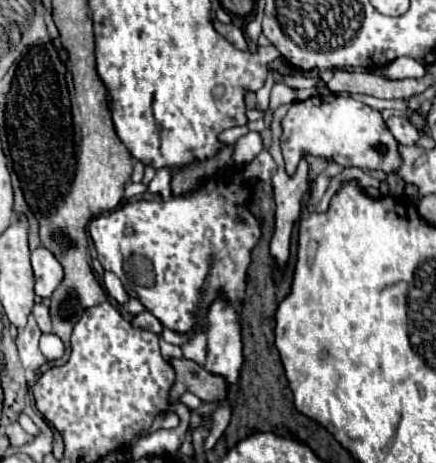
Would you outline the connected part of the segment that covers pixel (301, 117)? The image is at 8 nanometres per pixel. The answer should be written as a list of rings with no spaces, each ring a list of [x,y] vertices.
[[[318,95],[306,101],[296,101],[286,113],[282,129],[282,153],[290,175],[306,153],[322,155],[342,167],[354,165],[360,169],[382,169],[384,173],[398,171],[402,165],[398,143],[384,127],[380,113],[352,97]]]

